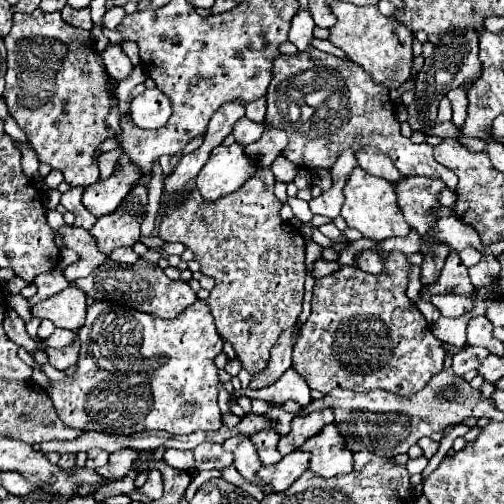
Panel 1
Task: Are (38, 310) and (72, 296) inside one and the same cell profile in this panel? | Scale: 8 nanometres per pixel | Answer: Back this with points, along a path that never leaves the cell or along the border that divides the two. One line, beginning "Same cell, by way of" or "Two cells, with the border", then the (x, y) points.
Same cell, by way of (56, 310)

